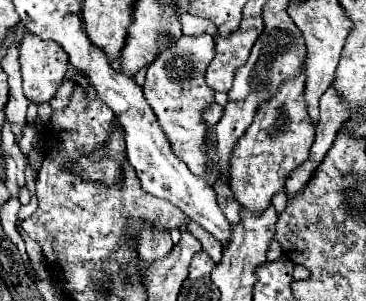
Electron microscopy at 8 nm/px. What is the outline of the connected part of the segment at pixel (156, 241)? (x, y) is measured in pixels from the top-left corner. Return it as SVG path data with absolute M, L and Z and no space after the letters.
M145 227L141 231L141 239L139 239L139 259L143 261L143 265L151 265L159 259L165 259L173 249L171 237L167 231L159 231L155 227Z

